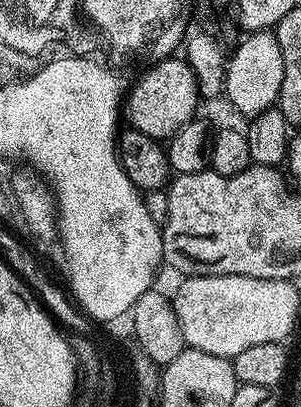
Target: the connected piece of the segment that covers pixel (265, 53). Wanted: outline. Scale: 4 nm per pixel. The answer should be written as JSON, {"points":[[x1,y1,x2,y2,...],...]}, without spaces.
{"points":[[256,29,245,36,234,53,232,49,226,62,224,96,231,101,238,115,249,119,277,106,280,87,284,83,284,55,280,55,277,32]]}

